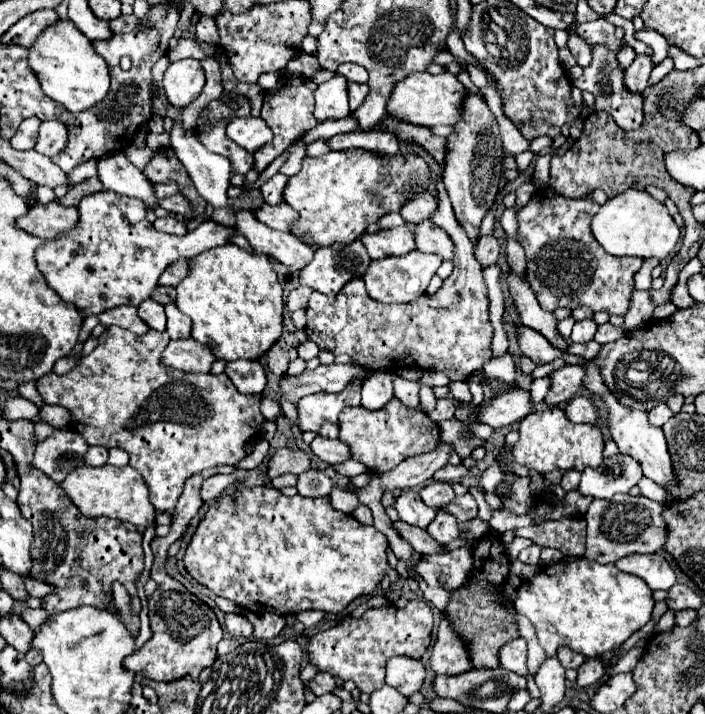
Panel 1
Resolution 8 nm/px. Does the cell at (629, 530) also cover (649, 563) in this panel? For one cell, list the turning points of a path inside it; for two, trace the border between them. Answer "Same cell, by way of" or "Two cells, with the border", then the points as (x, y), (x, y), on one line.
Two cells, with the border (615, 563), (621, 558), (629, 557), (632, 554), (644, 555), (658, 553)

